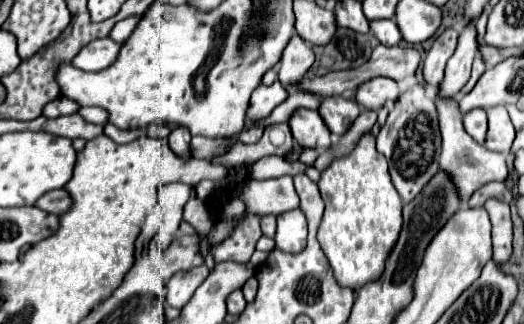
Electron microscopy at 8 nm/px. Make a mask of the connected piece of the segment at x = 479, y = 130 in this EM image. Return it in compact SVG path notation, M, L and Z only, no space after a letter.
M470 111L468 115L464 115L464 129L466 129L478 143L484 143L484 141L486 141L486 131L488 131L486 111Z

